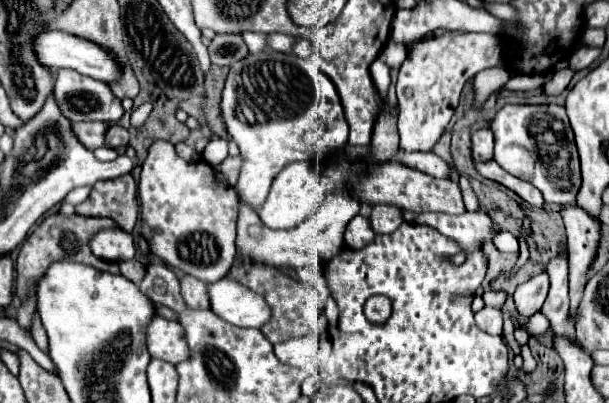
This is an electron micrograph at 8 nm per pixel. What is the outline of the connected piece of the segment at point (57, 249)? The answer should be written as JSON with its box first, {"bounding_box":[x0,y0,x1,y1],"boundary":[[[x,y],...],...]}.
{"bounding_box":[17,214,115,298],"boundary":[[[51,214],[51,216],[47,216],[21,246],[21,252],[17,258],[17,296],[19,298],[25,296],[25,292],[29,290],[29,284],[39,282],[39,276],[43,276],[45,268],[49,268],[49,264],[53,264],[57,260],[83,262],[93,268],[99,268],[99,260],[93,256],[87,242],[89,242],[91,234],[95,234],[103,228],[111,228],[111,226],[115,226],[115,222],[109,218],[83,218],[79,214],[73,214],[73,216]]]}

